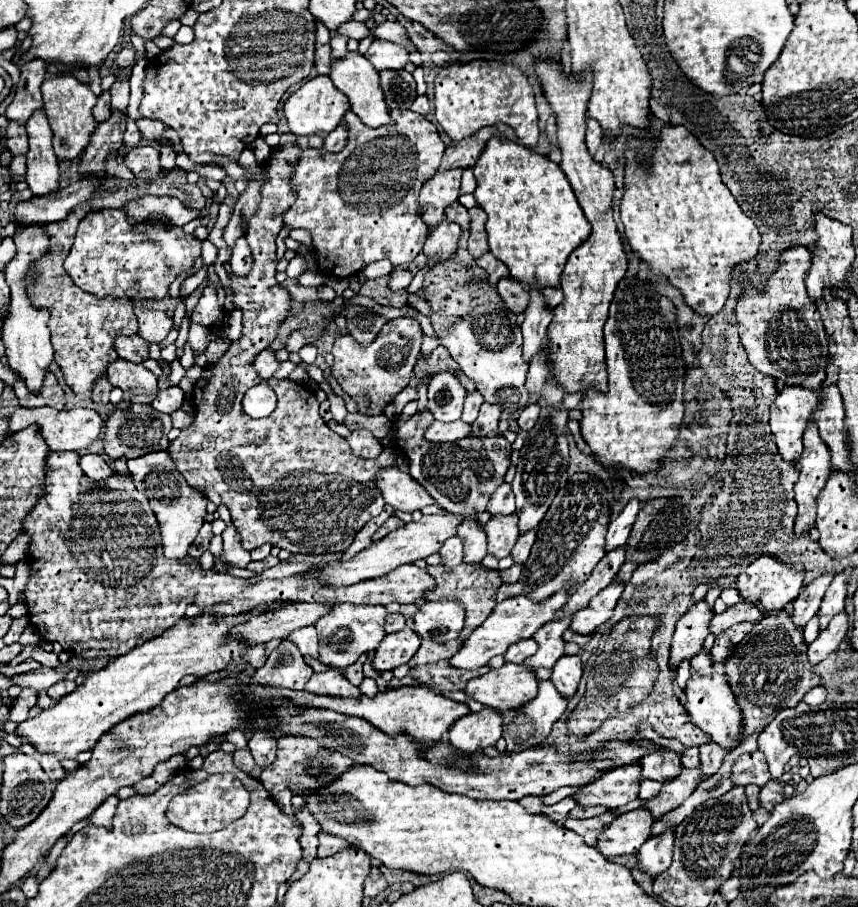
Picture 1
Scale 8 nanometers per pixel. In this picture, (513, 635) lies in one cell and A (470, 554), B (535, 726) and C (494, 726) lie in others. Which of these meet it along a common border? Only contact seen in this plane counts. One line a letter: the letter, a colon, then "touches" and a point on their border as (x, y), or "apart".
A: apart
B: apart
C: apart

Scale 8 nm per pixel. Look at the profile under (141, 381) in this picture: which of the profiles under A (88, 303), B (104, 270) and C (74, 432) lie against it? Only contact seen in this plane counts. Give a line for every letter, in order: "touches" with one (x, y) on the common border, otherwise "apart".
A: touches (110, 363)
B: apart
C: apart

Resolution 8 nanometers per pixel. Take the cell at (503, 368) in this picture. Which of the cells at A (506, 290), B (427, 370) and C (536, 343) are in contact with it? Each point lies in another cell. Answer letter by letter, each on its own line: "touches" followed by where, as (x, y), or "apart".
A: touches (508, 309)
B: touches (458, 365)
C: touches (521, 347)

